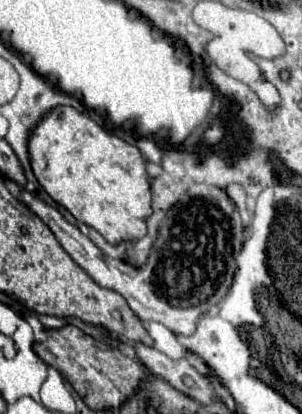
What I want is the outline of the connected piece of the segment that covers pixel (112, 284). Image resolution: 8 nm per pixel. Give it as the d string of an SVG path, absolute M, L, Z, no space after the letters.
M25 189L21 197L23 203L53 231L71 259L85 269L97 285L123 295L139 319L159 321L175 335L193 335L197 319L205 313L207 303L219 303L231 287L233 261L243 243L243 223L237 205L225 193L213 197L189 197L187 201L173 205L159 227L159 235L147 263L129 271L113 265L113 261L103 255L75 225L67 223L55 207L45 205Z

